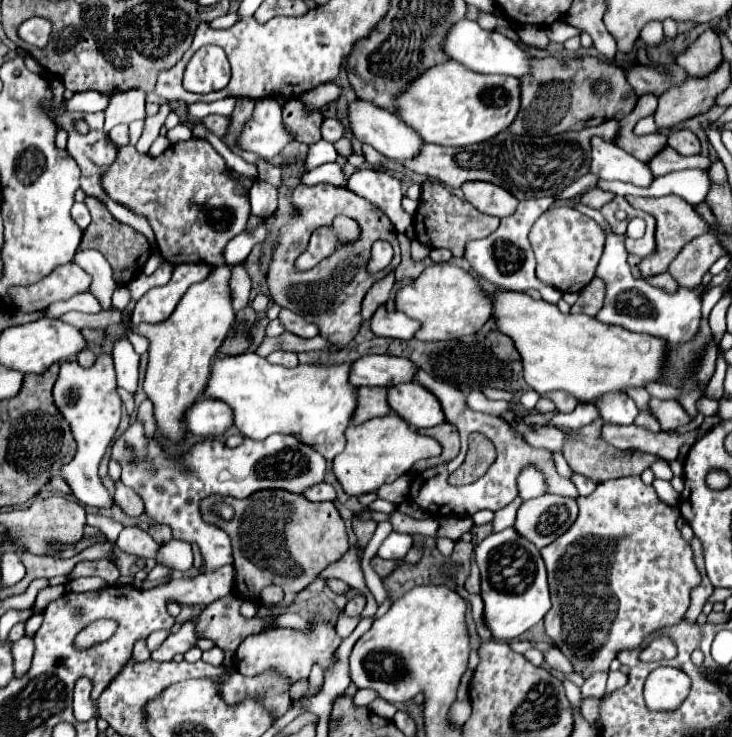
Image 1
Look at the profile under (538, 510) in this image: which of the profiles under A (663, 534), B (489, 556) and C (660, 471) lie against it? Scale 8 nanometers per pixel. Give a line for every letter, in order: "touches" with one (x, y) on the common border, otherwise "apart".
A: touches (567, 529)
B: touches (525, 539)
C: apart

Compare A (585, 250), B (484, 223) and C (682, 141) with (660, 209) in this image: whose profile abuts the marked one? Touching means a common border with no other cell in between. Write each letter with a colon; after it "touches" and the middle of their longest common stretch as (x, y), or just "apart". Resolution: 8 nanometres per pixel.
A: apart
B: apart
C: apart

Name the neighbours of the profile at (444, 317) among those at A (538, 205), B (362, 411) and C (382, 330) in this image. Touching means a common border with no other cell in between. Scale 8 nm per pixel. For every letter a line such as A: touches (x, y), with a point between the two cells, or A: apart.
A: touches (472, 272)
B: apart
C: touches (410, 319)

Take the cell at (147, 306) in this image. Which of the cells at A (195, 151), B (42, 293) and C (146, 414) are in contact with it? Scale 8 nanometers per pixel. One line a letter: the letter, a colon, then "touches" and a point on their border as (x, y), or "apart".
A: touches (195, 262)
B: apart
C: apart

